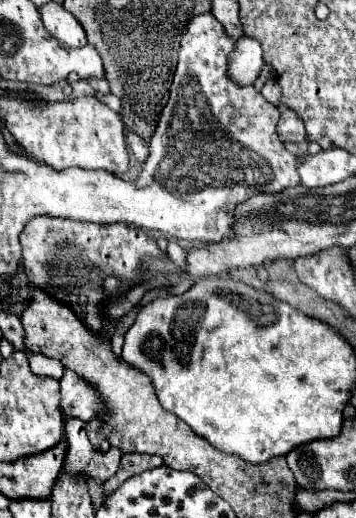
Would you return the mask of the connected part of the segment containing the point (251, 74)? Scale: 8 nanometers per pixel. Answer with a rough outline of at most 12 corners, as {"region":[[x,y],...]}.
{"region":[[242,36],[230,56],[230,76],[252,84],[262,68],[262,46]]}

